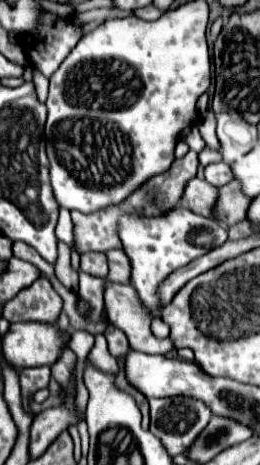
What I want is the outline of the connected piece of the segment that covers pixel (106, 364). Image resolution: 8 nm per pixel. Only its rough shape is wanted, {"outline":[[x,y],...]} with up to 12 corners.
{"outline":[[103,335],[95,337],[85,363],[117,375],[117,359],[107,351]]}

